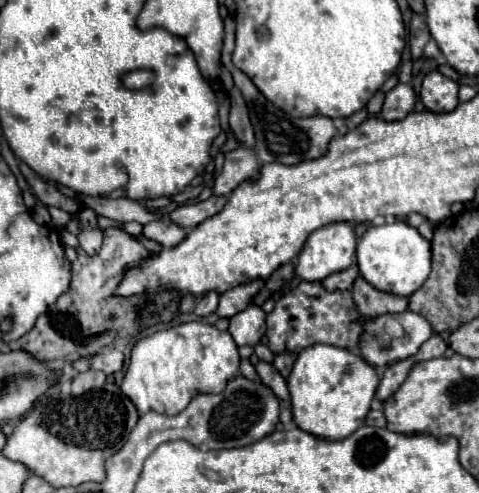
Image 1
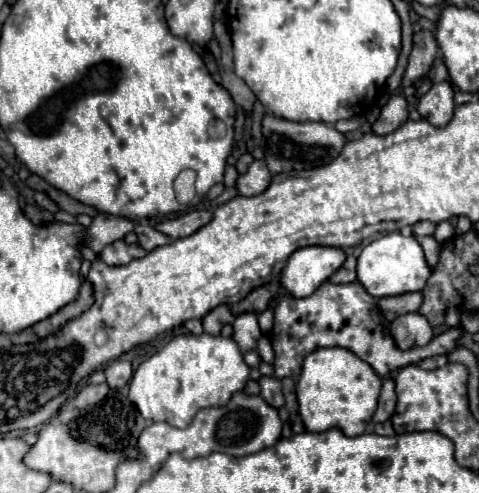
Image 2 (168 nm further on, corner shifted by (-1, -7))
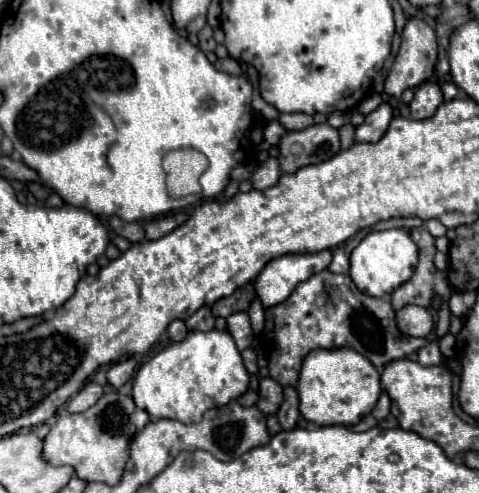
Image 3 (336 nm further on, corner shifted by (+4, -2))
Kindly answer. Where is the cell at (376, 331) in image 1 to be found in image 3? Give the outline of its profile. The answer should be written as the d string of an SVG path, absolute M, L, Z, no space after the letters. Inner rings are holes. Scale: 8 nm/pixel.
M407 305L397 311L397 327L411 337L427 337L433 329L433 319L425 307Z

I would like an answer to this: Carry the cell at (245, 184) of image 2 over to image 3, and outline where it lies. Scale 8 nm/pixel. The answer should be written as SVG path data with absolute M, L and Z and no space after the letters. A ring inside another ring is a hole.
M267 159L251 177L251 183L255 189L267 189L279 183L281 177L281 169L279 169L279 159Z

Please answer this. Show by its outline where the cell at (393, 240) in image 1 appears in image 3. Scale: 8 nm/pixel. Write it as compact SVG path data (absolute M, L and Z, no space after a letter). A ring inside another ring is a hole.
M385 229L369 233L351 253L351 279L359 291L371 297L383 297L403 285L415 269L417 245L405 229Z

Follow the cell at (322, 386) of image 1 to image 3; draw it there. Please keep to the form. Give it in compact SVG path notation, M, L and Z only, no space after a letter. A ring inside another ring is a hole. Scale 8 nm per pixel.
M341 347L331 351L311 351L303 361L297 391L299 411L307 421L317 425L349 427L371 413L381 395L381 381L379 371L369 359L363 359L357 351Z

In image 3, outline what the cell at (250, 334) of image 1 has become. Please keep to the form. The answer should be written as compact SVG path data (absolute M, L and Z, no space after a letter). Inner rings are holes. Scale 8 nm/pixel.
M233 313L227 317L227 331L233 335L239 351L247 349L253 341L253 329L247 313Z

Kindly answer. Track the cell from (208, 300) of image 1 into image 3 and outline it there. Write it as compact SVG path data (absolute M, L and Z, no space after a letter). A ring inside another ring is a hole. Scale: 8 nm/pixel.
M173 321L167 329L167 335L169 335L169 341L183 341L185 335L187 335L187 327L183 321Z

